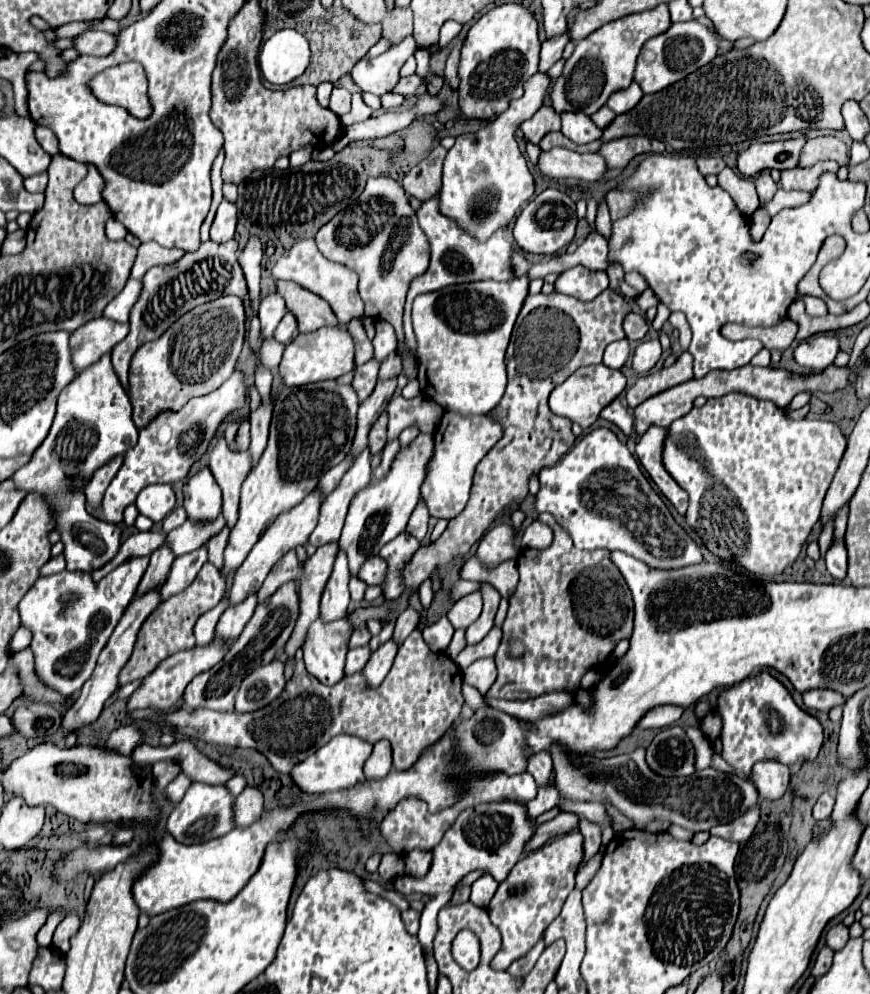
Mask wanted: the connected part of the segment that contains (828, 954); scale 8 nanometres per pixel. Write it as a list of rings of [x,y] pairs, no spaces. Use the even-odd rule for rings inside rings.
[[[823,946],[821,952],[817,954],[813,968],[811,968],[811,976],[815,976],[815,978],[823,976],[831,968],[831,964],[833,964],[833,950],[829,946]]]

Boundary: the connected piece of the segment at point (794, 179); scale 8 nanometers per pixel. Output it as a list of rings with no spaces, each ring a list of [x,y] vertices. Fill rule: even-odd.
[[[823,160],[823,162],[817,162],[809,168],[793,168],[793,170],[783,170],[781,172],[781,188],[785,190],[815,190],[817,186],[817,178],[821,172],[825,170],[831,170],[831,172],[837,172],[839,170],[839,164],[835,160]]]

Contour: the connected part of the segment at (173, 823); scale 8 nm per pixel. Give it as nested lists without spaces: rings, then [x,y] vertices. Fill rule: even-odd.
[[[191,784],[183,800],[173,808],[171,816],[167,818],[167,830],[173,834],[181,844],[197,844],[207,842],[211,838],[225,836],[233,830],[233,812],[231,812],[233,796],[223,786],[209,786],[209,784]]]

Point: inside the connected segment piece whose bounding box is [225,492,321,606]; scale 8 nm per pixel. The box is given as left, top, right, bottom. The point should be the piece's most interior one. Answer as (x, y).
(292, 528)

